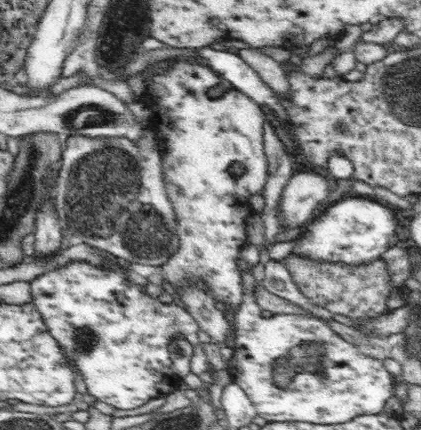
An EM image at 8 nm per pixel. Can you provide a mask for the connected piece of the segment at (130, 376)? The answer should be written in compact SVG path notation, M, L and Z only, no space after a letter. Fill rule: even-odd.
M70 261L58 269L50 267L29 284L32 303L38 308L51 336L75 363L90 395L117 409L136 409L153 397L179 389L182 378L174 373L169 345L181 339L193 346L201 343L198 339L200 326L182 307L174 302L164 304L157 298L151 298L122 273L85 261Z

